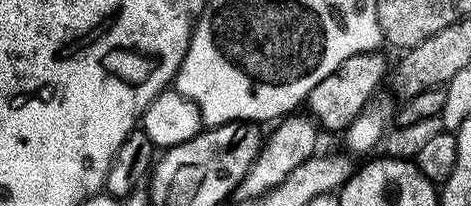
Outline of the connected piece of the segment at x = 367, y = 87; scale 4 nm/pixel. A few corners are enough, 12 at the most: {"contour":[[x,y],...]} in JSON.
{"contour":[[386,57],[341,61],[307,96],[324,132],[346,132],[376,98]]}

